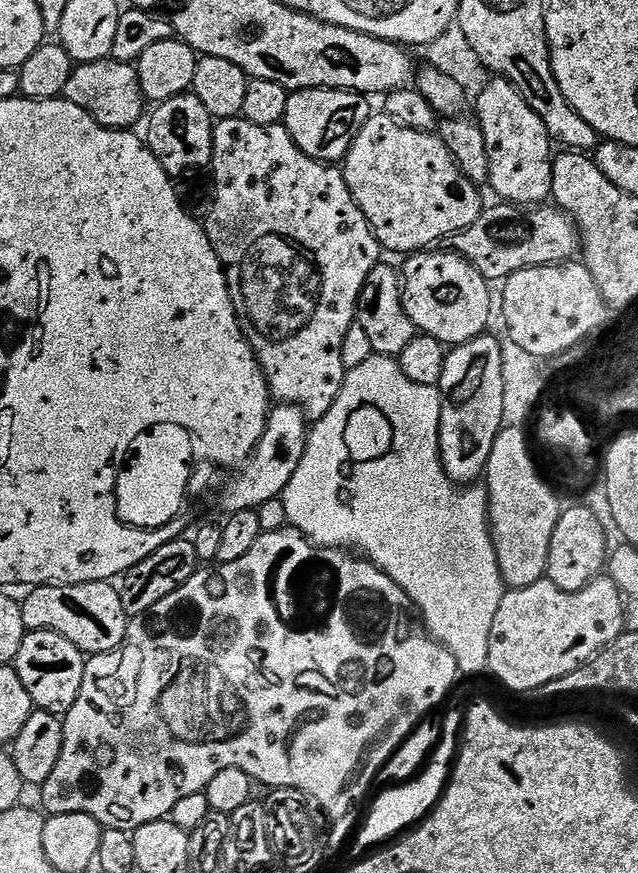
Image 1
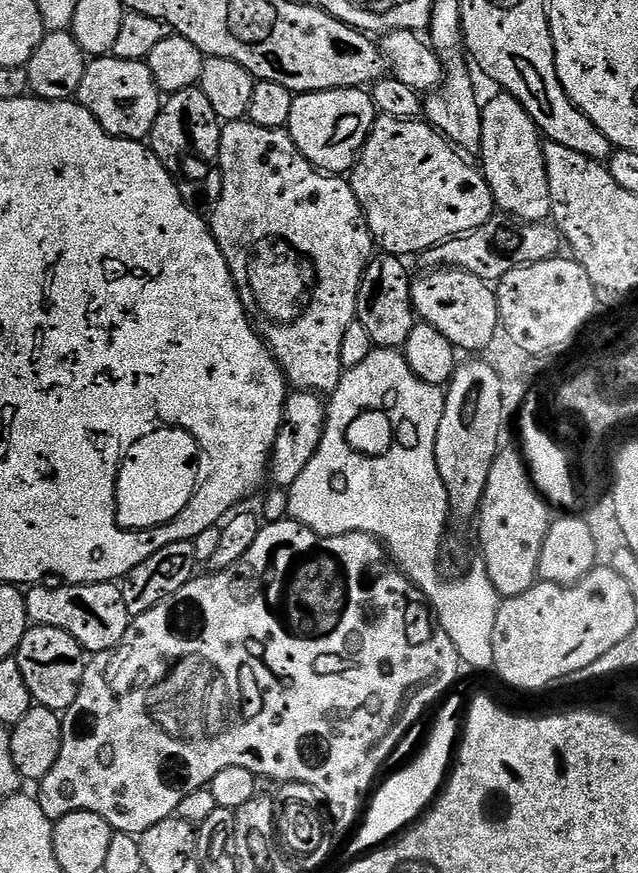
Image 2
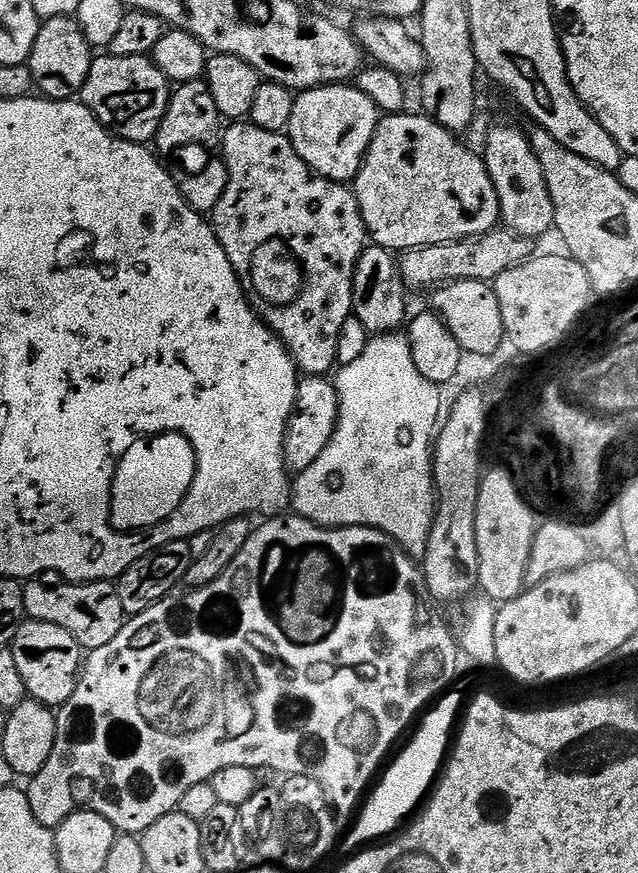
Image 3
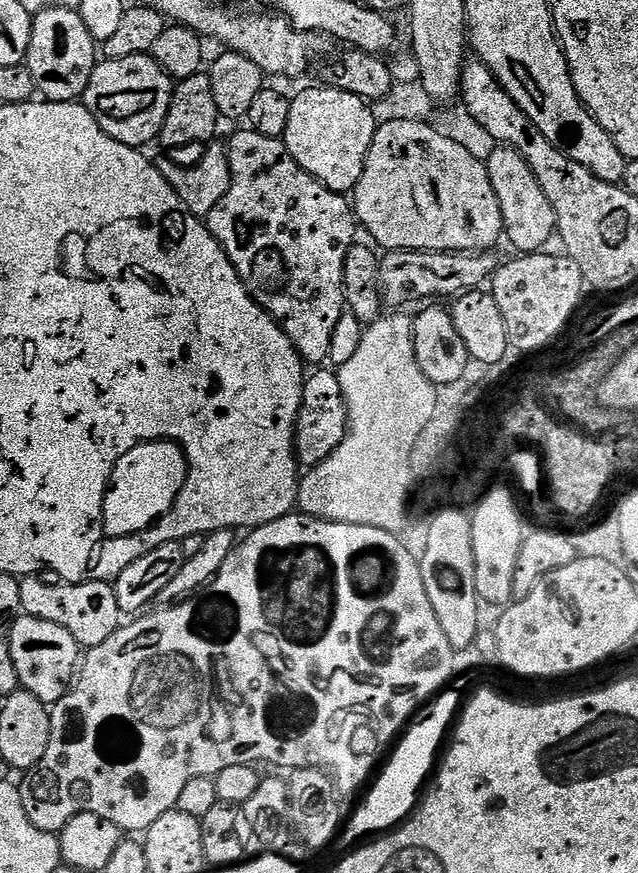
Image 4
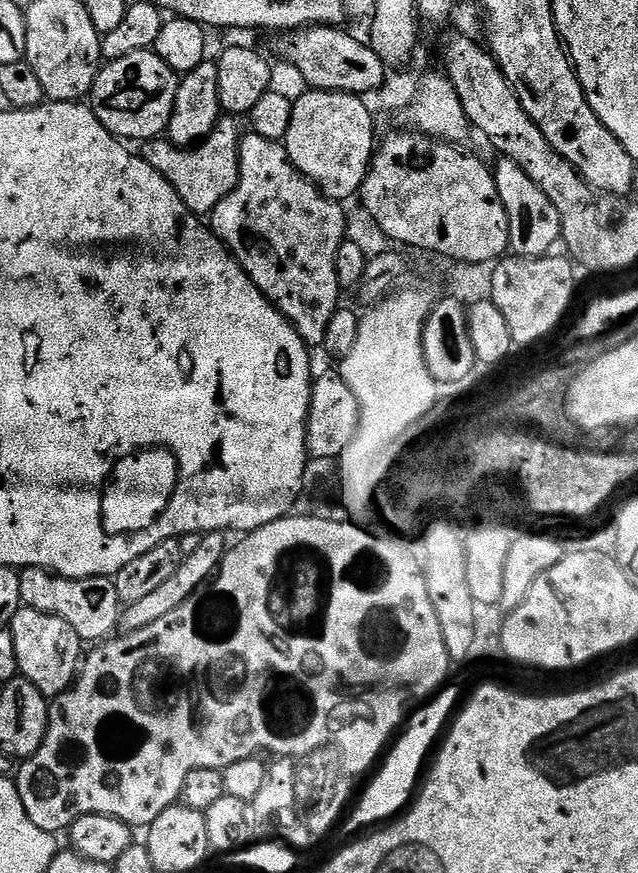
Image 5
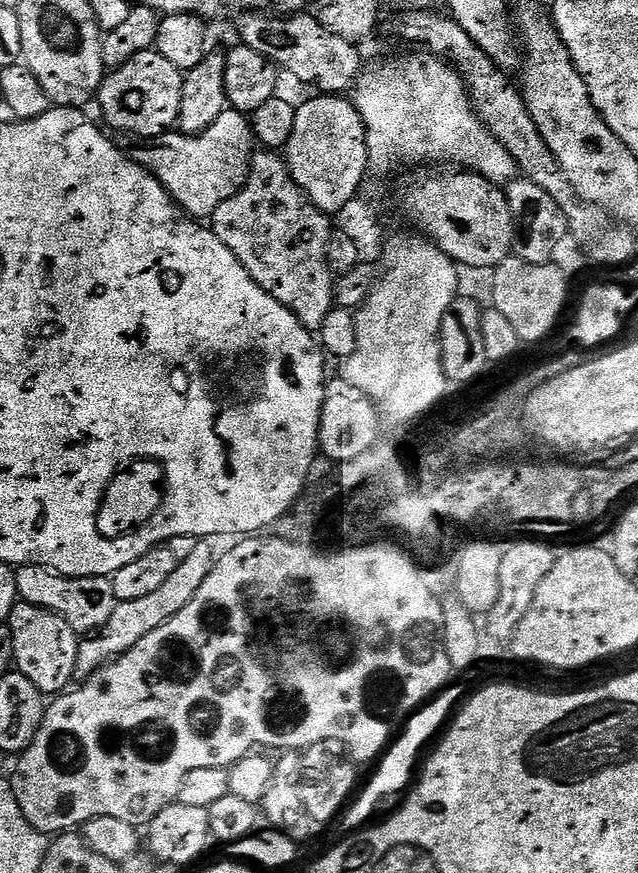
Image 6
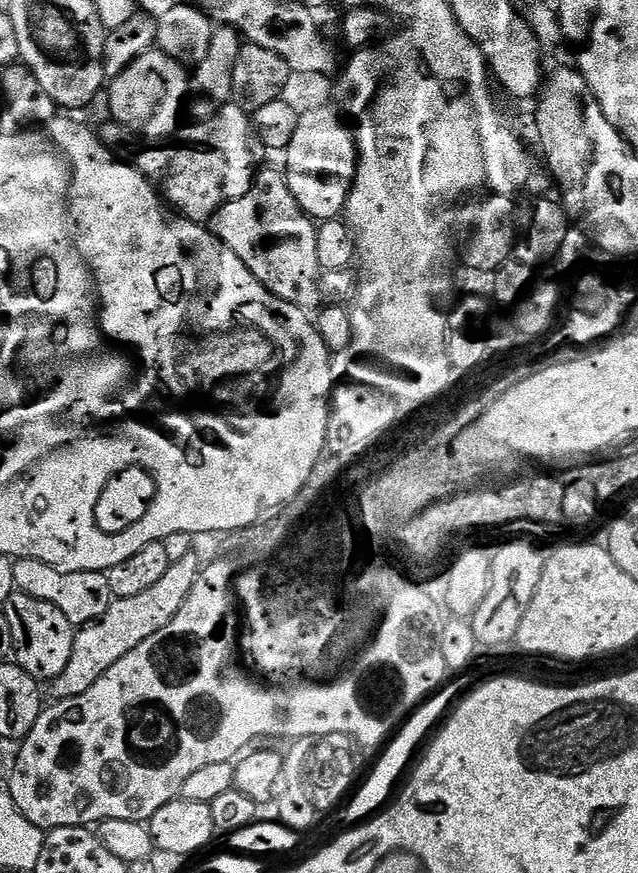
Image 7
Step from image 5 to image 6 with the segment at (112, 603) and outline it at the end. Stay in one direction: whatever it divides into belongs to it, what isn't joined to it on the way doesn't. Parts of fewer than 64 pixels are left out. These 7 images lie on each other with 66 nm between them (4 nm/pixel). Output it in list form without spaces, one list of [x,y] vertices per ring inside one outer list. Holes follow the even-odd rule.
[[[21,564],[15,569],[16,594],[23,603],[58,614],[77,634],[95,634],[110,622],[118,603],[111,579],[106,576],[62,576],[40,564]]]

